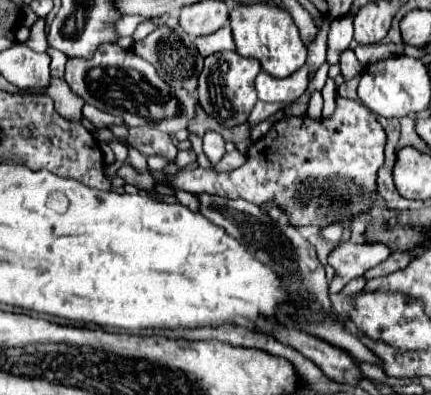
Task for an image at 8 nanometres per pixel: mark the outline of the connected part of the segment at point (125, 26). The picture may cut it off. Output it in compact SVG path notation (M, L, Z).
M125 16L121 22L119 22L119 34L121 36L127 36L127 34L133 34L135 28L143 22L143 18L137 18L137 16Z

